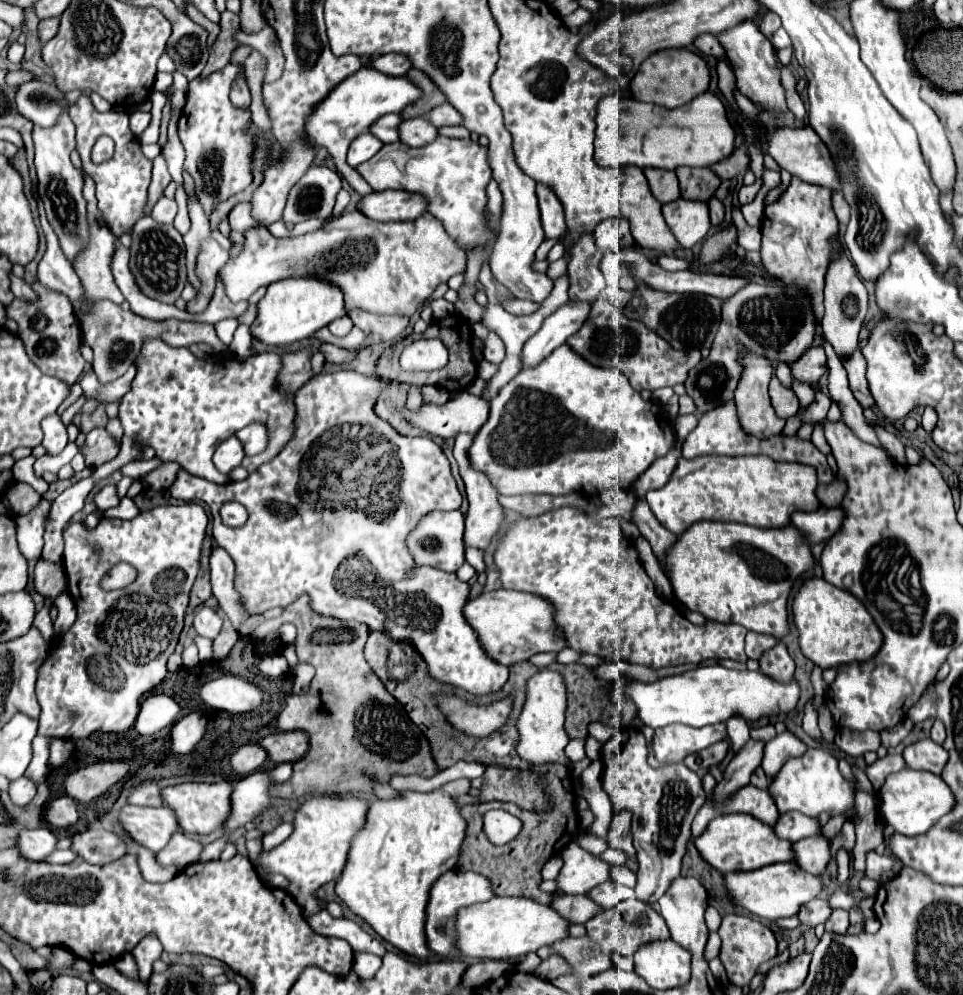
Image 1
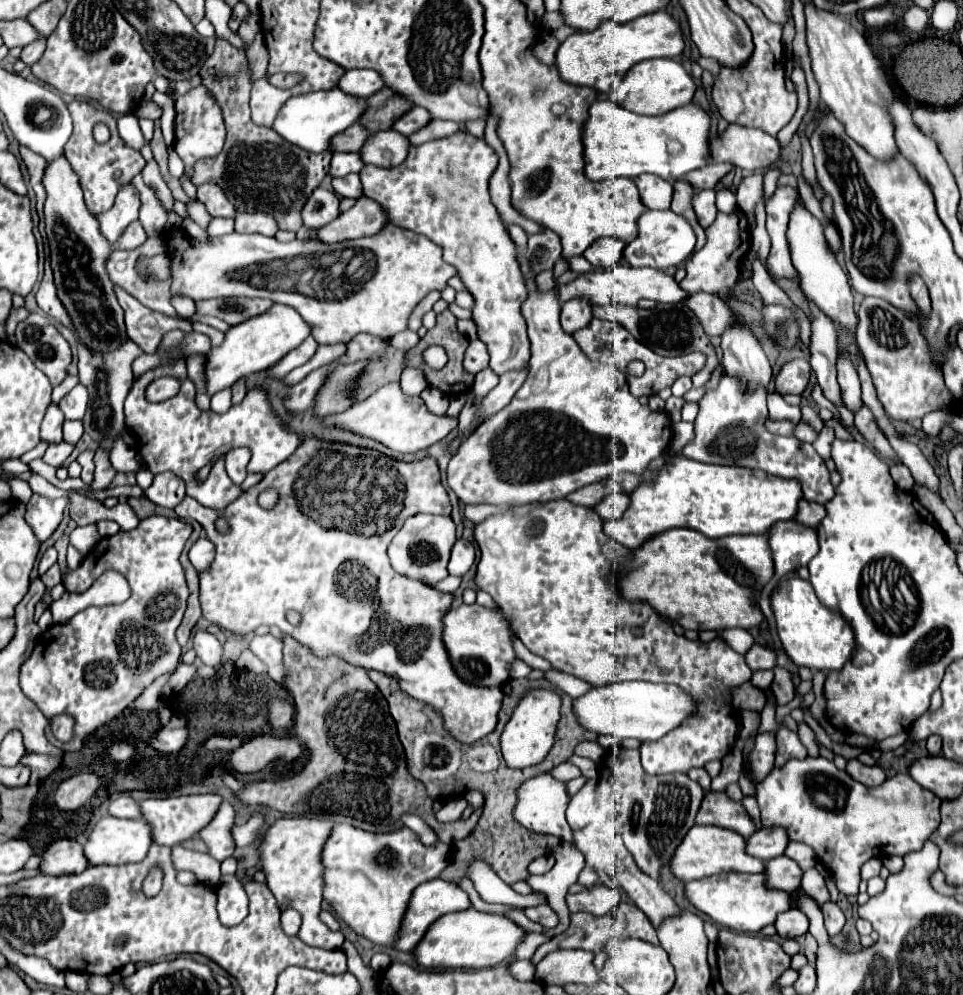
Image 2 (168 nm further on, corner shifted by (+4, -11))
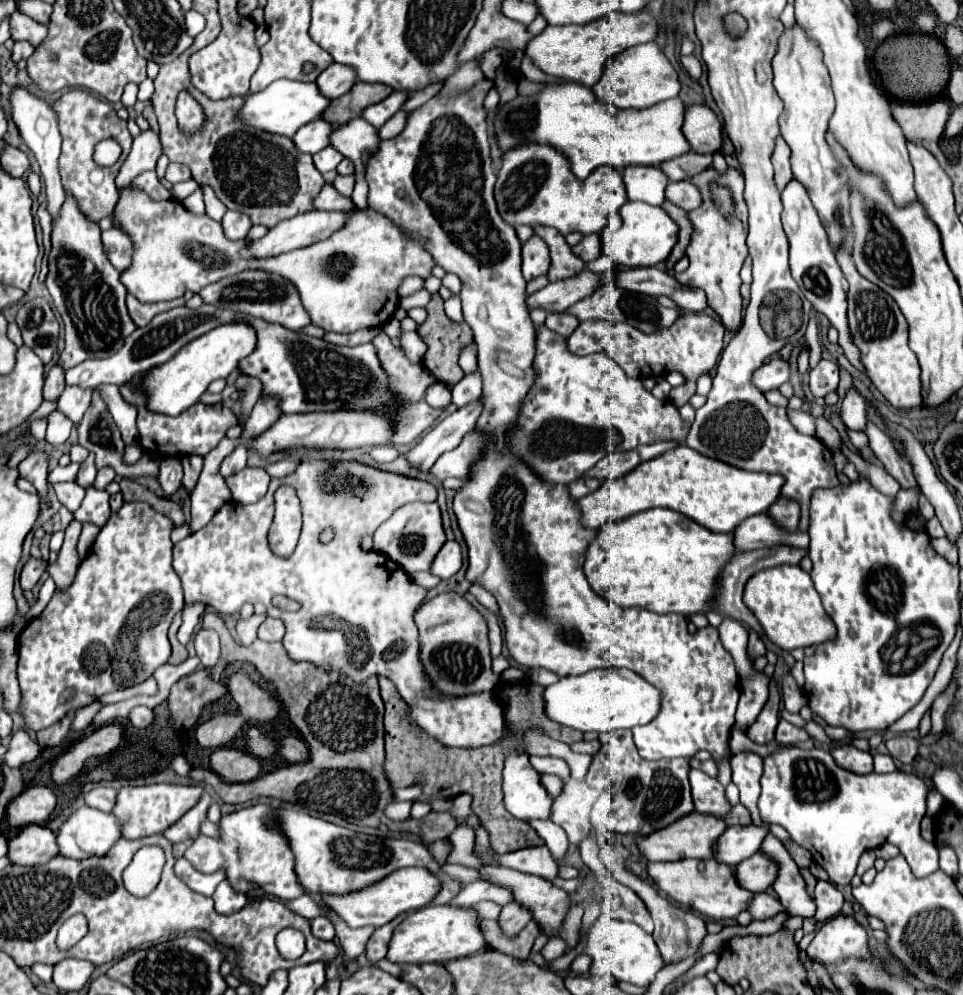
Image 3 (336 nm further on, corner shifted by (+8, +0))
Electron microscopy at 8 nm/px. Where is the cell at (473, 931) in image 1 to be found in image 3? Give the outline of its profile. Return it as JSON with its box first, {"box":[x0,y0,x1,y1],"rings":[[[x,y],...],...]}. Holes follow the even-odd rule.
{"box":[388,905,488,963],"rings":[[[428,905],[414,915],[408,915],[394,931],[388,959],[394,963],[446,963],[452,959],[474,955],[488,949],[488,941],[480,927],[480,915],[472,907]]]}

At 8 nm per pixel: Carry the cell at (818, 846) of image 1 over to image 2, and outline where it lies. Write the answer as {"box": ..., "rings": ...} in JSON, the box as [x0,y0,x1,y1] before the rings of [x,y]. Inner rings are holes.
{"box":[764,856,802,892],"rings":[[[778,856],[772,858],[764,864],[764,872],[766,876],[766,884],[774,886],[776,890],[786,890],[786,892],[796,892],[796,888],[800,886],[802,880],[802,870],[800,866],[790,860],[788,856]]]}

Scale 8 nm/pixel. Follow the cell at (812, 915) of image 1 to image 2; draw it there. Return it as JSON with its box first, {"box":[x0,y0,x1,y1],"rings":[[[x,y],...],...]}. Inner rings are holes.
{"box":[774,906,808,938],"rings":[[[792,906],[790,910],[778,914],[774,928],[780,938],[798,938],[808,932],[808,918],[806,914],[802,914],[798,908]]]}

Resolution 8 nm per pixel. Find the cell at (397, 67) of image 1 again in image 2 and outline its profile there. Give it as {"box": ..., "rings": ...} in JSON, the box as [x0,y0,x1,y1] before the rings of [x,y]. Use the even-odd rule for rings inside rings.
{"box":[338,70,384,100],"rings":[[[348,70],[338,82],[338,88],[344,94],[350,94],[358,100],[366,100],[368,96],[376,94],[380,88],[384,88],[380,74],[374,70]]]}

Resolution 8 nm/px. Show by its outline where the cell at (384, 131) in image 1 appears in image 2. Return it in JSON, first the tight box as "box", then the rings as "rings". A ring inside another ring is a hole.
{"box":[330,124,370,152],"rings":[[[354,124],[350,126],[350,130],[334,136],[334,142],[330,142],[330,152],[358,152],[368,136],[370,132],[364,126]]]}

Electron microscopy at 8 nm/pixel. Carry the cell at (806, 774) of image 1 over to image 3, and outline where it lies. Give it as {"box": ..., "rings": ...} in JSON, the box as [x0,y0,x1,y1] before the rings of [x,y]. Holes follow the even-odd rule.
{"box":[758,747,940,885],"rings":[[[780,747],[772,755],[764,757],[764,775],[760,779],[760,785],[762,793],[758,799],[758,809],[762,821],[782,825],[796,845],[810,851],[812,859],[828,873],[834,885],[850,885],[852,877],[856,875],[860,855],[888,841],[900,849],[916,877],[928,877],[940,869],[940,857],[934,843],[928,843],[920,837],[920,821],[926,815],[926,797],[930,789],[914,773],[894,771],[884,775],[856,775],[852,771],[842,769],[834,761],[832,753],[822,747],[814,747],[810,751],[800,747]]]}

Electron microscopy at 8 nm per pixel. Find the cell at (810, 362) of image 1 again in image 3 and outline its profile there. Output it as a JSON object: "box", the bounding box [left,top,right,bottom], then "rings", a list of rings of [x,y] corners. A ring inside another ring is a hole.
{"box":[754,357,790,393],"rings":[[[776,357],[760,367],[760,371],[754,371],[754,385],[766,393],[770,389],[778,389],[782,383],[790,379],[790,361]]]}

